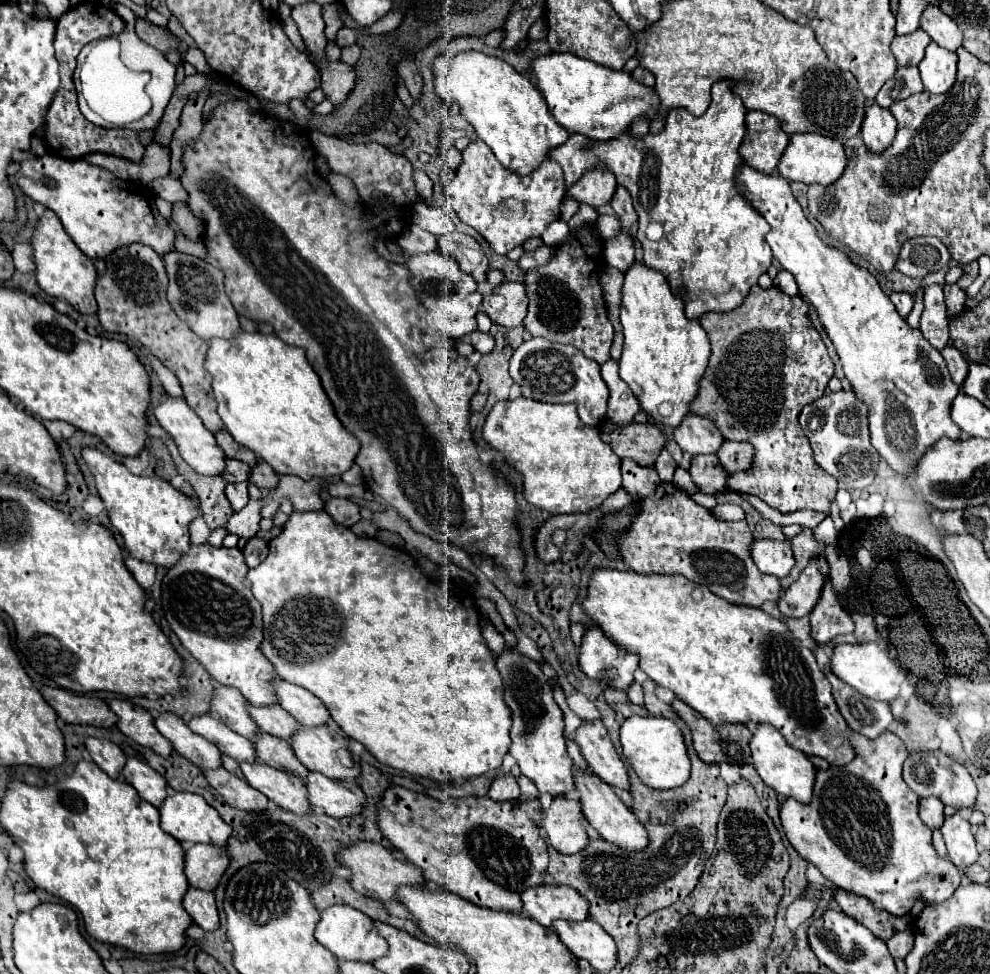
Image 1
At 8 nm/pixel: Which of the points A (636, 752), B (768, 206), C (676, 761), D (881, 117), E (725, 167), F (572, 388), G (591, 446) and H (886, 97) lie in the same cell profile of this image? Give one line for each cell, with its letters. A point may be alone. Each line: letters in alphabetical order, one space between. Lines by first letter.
A C
B
D
E
F
G
H

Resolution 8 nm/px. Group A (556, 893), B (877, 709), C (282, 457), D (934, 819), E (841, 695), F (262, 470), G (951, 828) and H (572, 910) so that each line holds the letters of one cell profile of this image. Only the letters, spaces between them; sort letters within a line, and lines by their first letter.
A H
B E
C
D
F
G

